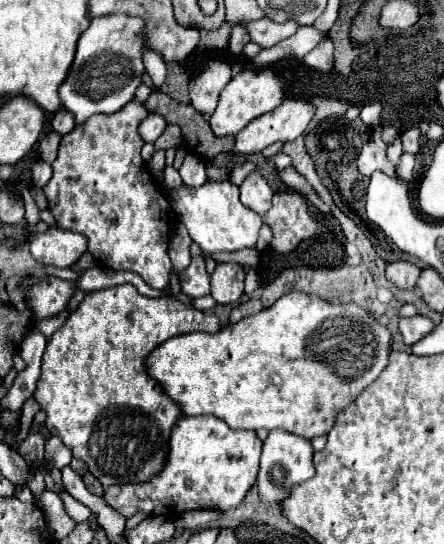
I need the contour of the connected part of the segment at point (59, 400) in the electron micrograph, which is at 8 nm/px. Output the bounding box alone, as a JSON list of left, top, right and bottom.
[35,283,219,487]

